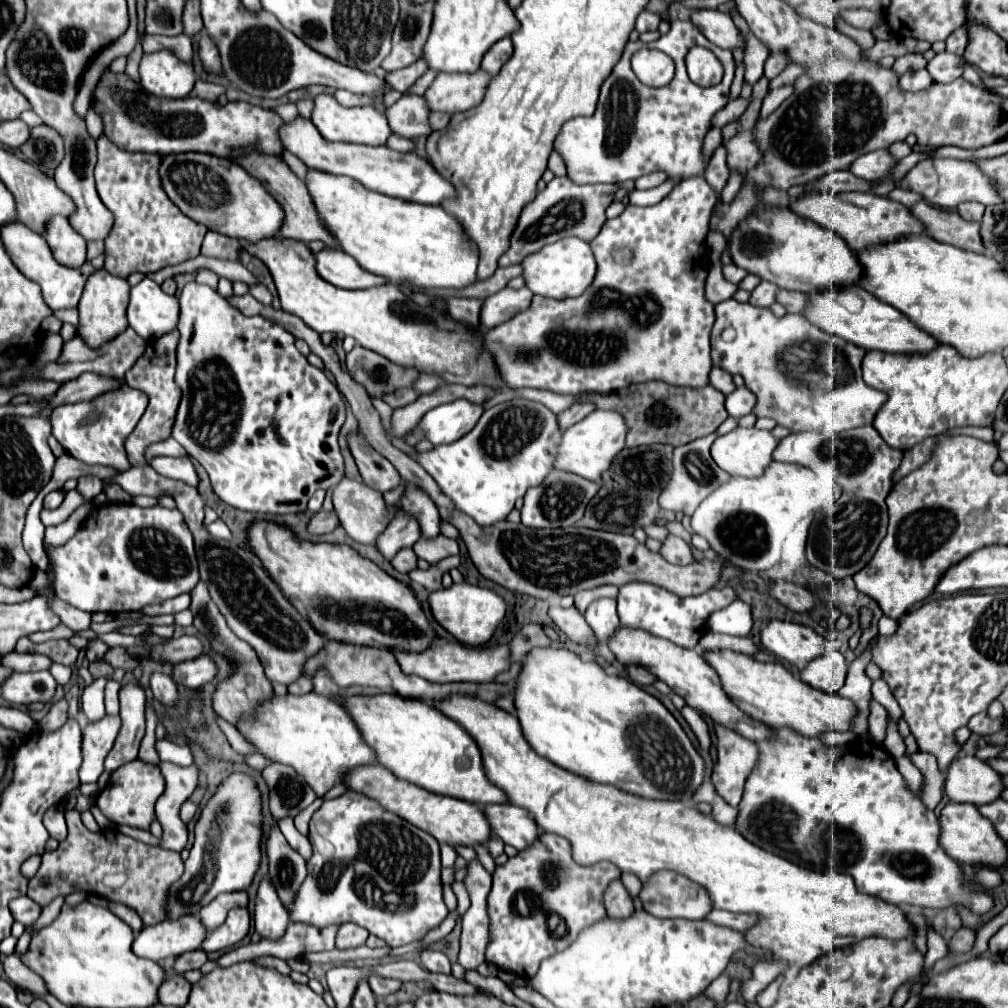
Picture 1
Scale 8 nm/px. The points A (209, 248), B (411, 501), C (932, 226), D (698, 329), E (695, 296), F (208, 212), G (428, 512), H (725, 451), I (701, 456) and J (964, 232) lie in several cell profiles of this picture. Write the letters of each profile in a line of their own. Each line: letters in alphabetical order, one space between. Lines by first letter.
A
B G
C J
D E
F
H
I

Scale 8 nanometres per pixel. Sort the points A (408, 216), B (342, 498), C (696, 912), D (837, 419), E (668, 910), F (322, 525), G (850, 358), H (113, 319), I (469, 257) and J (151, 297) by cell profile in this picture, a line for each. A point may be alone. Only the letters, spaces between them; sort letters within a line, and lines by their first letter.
A I
B
C E
D G
F
H
J

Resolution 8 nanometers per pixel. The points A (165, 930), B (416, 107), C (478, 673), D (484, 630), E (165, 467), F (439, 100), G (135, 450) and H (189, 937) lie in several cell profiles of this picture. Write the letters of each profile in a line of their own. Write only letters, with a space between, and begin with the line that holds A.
A H
B
C
D
E
F
G

